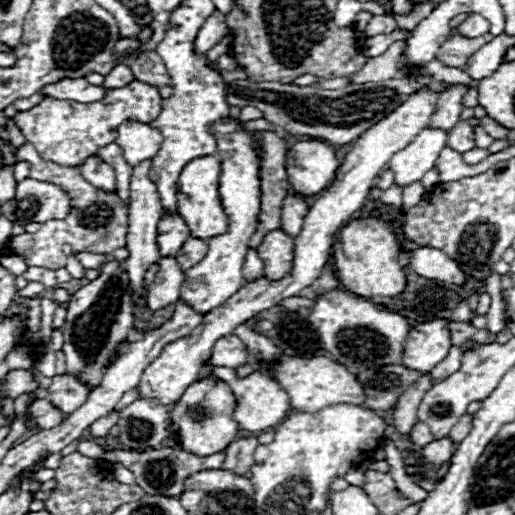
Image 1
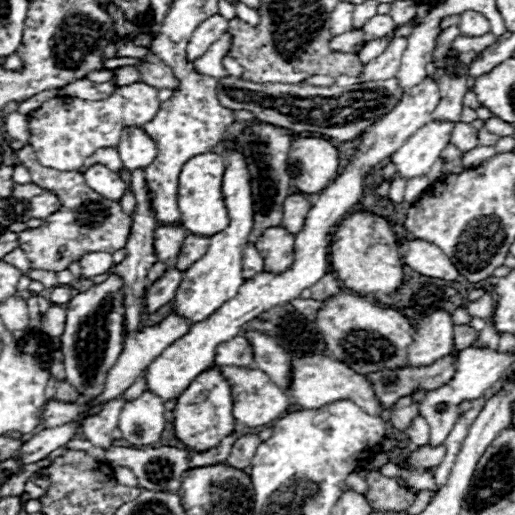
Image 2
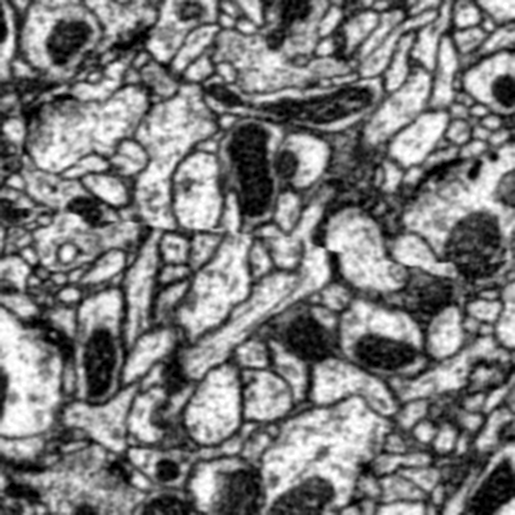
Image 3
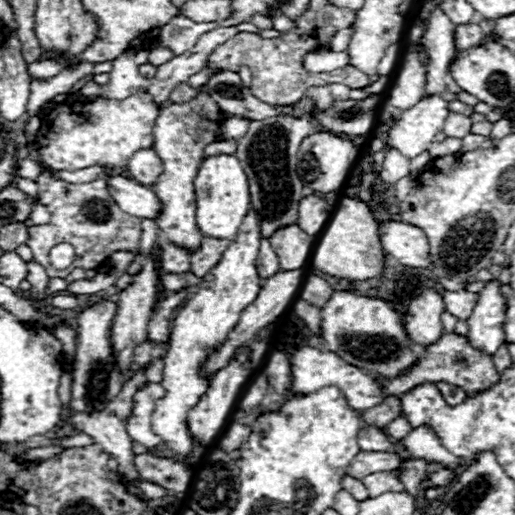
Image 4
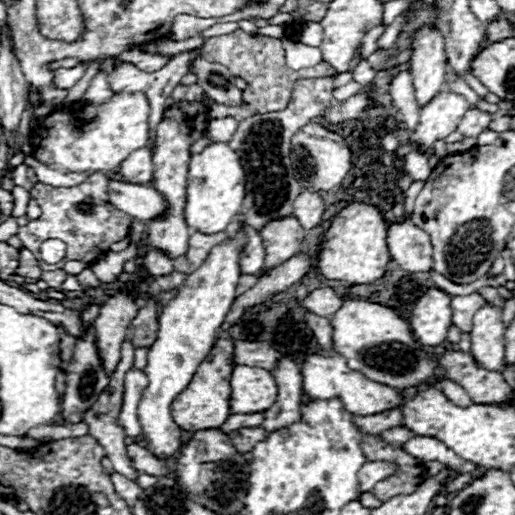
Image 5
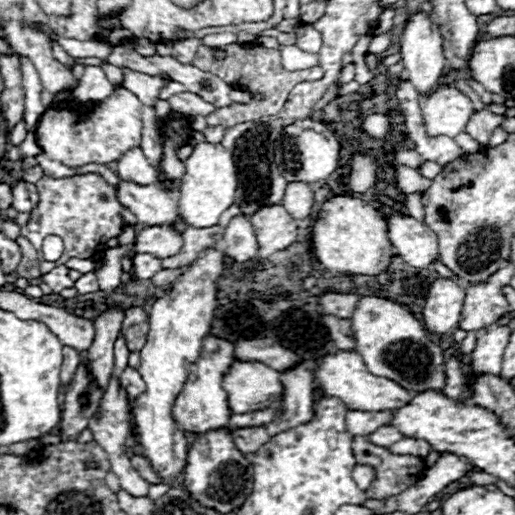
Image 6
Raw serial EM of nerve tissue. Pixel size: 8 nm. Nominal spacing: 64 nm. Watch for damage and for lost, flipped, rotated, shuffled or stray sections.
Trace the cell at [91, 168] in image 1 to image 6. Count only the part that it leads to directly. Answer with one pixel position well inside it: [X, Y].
[149, 203]

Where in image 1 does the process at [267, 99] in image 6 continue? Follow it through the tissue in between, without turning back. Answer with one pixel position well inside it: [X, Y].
[284, 30]

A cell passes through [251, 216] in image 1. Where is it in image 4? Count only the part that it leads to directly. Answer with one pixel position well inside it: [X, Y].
[234, 285]

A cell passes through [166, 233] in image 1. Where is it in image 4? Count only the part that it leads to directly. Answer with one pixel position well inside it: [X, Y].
[174, 260]

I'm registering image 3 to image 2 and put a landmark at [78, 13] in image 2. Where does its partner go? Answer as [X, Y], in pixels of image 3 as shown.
[73, 15]

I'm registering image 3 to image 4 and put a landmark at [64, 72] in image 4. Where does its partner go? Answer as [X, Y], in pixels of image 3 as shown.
[55, 72]

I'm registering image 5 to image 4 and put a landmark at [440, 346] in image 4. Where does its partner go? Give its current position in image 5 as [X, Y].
[446, 353]

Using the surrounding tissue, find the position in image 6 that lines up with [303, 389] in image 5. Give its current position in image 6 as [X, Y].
[309, 387]

